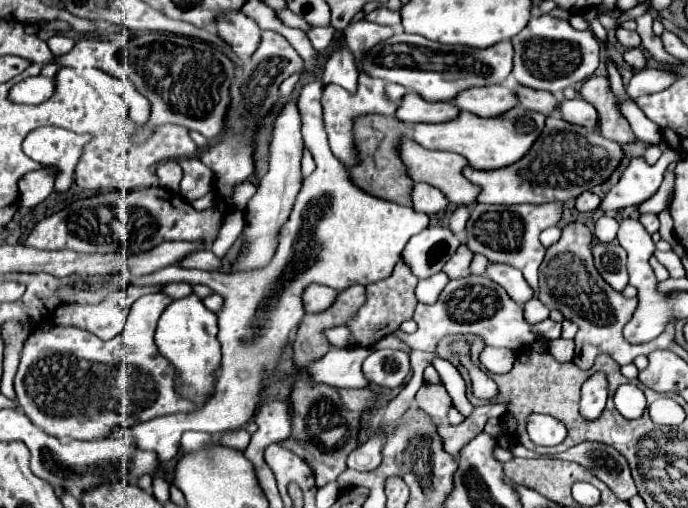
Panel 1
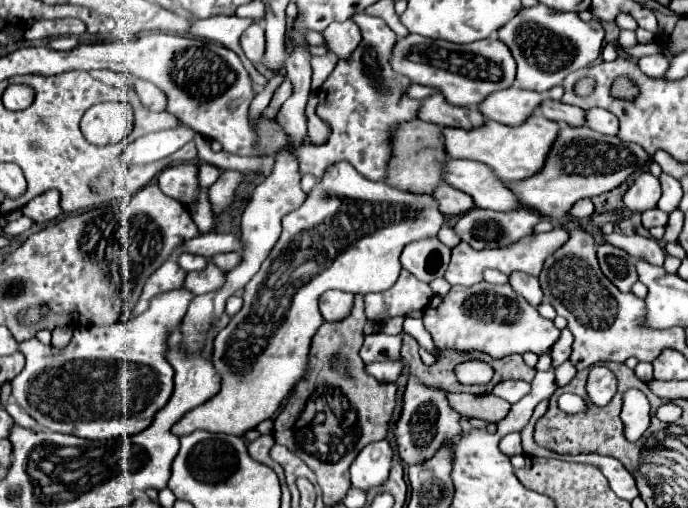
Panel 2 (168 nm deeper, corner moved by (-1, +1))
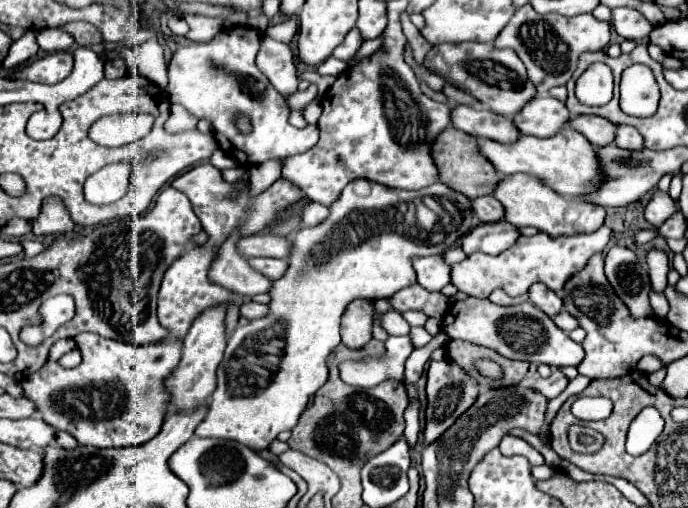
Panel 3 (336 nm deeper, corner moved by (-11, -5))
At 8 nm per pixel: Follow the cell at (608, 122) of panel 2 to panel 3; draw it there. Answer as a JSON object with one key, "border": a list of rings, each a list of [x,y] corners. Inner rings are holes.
{"border":[[[616,124],[616,146],[626,148],[626,150],[640,150],[644,148],[642,144],[642,136],[634,130],[634,126],[626,126],[626,124]]]}

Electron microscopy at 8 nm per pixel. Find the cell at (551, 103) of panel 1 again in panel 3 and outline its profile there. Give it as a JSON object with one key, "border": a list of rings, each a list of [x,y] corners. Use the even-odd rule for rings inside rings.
{"border":[[[578,114],[578,116],[570,116],[568,126],[578,130],[580,134],[584,134],[588,138],[590,144],[594,146],[606,146],[614,140],[614,132],[616,126],[602,118],[602,116],[592,116],[592,114]]]}

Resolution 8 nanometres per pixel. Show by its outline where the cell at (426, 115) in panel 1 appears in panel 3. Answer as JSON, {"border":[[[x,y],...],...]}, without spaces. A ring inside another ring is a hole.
{"border":[[[456,106],[452,110],[452,126],[476,136],[476,138],[490,138],[496,142],[514,142],[518,138],[518,130],[516,126],[500,116],[500,114],[492,114],[486,108],[474,108],[474,106]]]}

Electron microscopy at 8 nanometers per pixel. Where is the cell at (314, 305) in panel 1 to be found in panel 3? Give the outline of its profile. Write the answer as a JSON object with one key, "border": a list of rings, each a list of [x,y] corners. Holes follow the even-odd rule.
{"border":[[[354,300],[346,306],[340,326],[344,344],[348,344],[350,348],[360,348],[372,338],[372,312],[372,300]]]}

